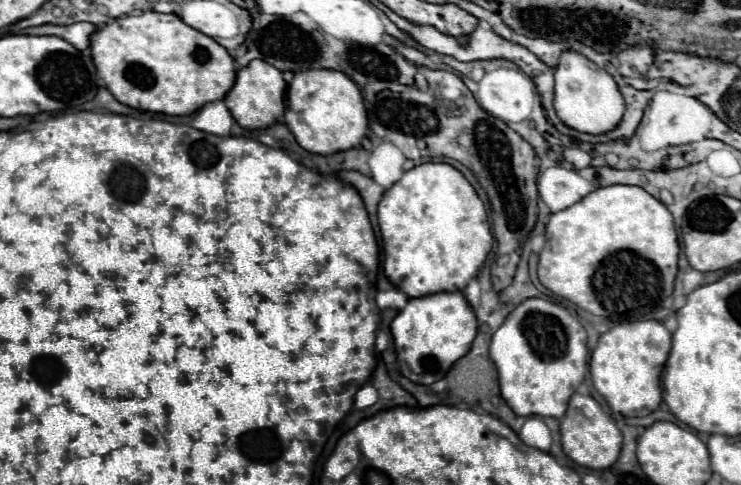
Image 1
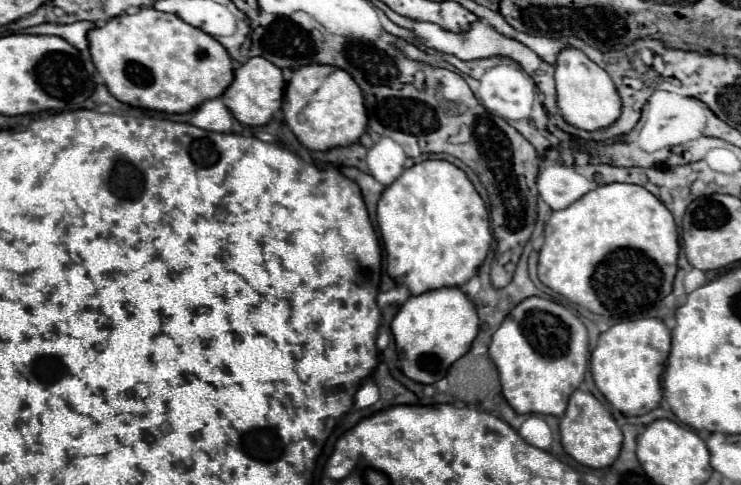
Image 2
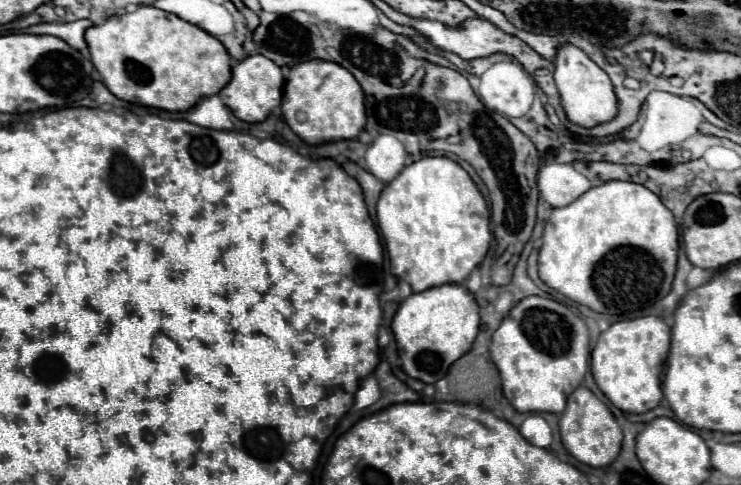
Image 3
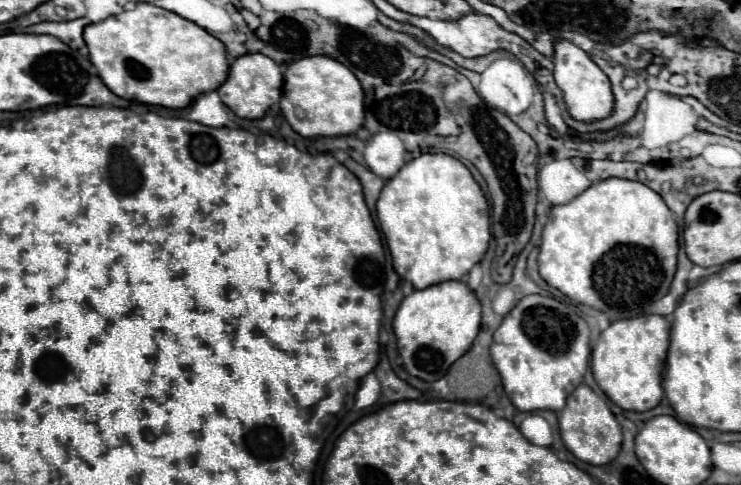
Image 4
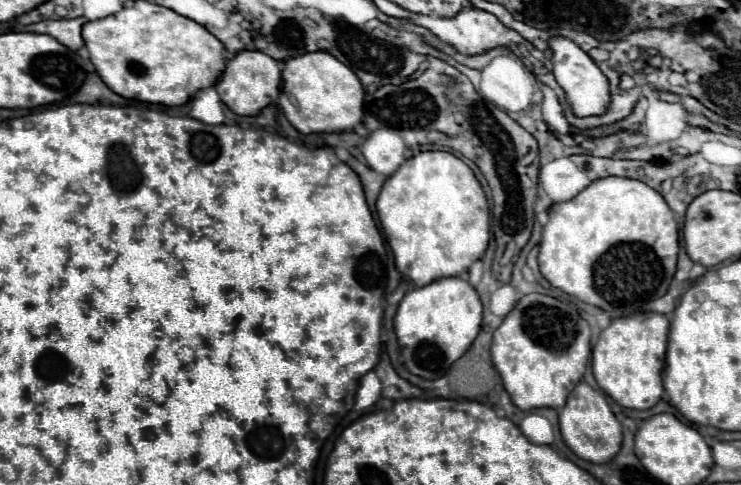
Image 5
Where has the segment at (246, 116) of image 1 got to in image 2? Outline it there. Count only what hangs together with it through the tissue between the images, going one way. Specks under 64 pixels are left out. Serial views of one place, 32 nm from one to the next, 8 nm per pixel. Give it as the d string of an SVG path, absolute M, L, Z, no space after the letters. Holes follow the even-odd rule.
M256 56L250 58L248 62L236 66L234 70L234 80L232 84L222 92L220 100L228 106L228 110L248 126L260 126L266 124L276 110L282 108L282 96L284 96L284 78L282 70L274 66L270 60Z

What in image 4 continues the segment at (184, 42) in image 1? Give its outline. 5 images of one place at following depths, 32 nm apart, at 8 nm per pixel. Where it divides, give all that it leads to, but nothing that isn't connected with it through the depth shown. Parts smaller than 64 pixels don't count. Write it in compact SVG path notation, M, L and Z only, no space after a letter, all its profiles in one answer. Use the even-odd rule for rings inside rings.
M136 2L132 10L124 10L116 16L108 16L102 22L88 24L84 28L84 42L98 76L116 96L164 108L186 108L190 100L202 92L202 88L216 90L218 84L222 84L222 76L226 76L226 64L230 64L226 48L216 36L198 24L148 2Z

